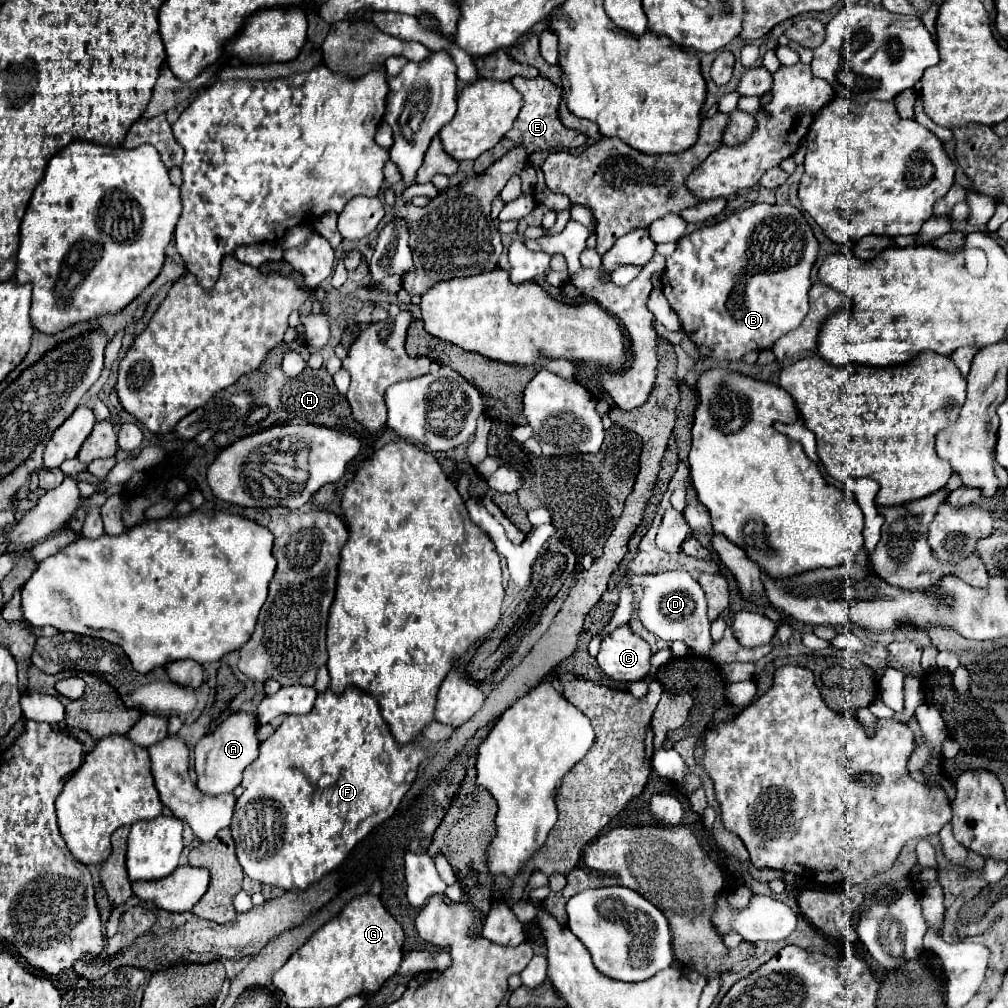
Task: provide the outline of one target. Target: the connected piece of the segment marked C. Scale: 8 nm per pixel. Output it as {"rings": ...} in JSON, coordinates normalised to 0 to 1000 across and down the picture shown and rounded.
{"rings":[[[615,620],[599,632],[591,654],[609,676],[637,676],[645,666],[645,650],[645,640],[629,630],[625,620]]]}

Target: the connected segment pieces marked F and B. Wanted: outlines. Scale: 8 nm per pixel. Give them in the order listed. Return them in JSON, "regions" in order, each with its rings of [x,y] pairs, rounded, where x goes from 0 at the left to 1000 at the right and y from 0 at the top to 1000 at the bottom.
{"regions":[[[[345,682],[339,689],[329,689],[327,684],[323,684],[313,693],[313,699],[308,707],[304,707],[304,709],[284,709],[282,715],[278,717],[278,721],[264,735],[258,737],[256,745],[258,745],[256,753],[250,759],[246,759],[246,763],[242,763],[242,773],[240,773],[242,787],[234,795],[228,824],[230,824],[230,832],[234,836],[234,848],[236,848],[236,854],[242,862],[242,866],[256,876],[266,876],[266,878],[278,880],[282,884],[304,884],[310,876],[317,874],[323,866],[333,862],[341,854],[341,850],[351,842],[353,836],[357,836],[373,818],[383,814],[393,805],[399,791],[405,787],[405,783],[409,781],[409,777],[413,773],[413,763],[415,763],[417,755],[423,751],[423,745],[415,739],[395,741],[385,719],[383,719],[383,715],[377,709],[375,695],[369,693],[365,688],[359,688],[353,682]]],[[[750,201],[742,207],[736,207],[732,211],[726,211],[720,219],[712,221],[712,223],[698,223],[698,225],[692,225],[690,229],[679,233],[675,239],[673,239],[673,247],[661,257],[661,267],[657,271],[657,289],[663,297],[663,303],[667,305],[667,309],[673,313],[675,316],[675,326],[677,330],[692,344],[702,344],[706,348],[706,356],[708,358],[732,358],[738,350],[742,348],[758,348],[758,346],[764,346],[768,342],[768,338],[772,334],[776,334],[778,330],[790,326],[796,316],[800,314],[802,311],[802,289],[806,285],[806,279],[804,279],[804,269],[806,269],[806,263],[812,255],[812,239],[810,235],[806,233],[806,227],[804,223],[800,221],[798,213],[786,205],[786,203],[762,203],[762,201]]]]}

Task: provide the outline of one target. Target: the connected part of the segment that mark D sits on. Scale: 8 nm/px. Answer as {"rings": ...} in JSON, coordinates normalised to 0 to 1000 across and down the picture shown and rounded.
{"rings":[[[663,566],[657,570],[629,572],[631,580],[639,580],[639,592],[635,594],[633,606],[637,620],[659,636],[677,636],[688,650],[702,652],[708,636],[704,632],[704,614],[700,612],[698,586],[681,566]]]}

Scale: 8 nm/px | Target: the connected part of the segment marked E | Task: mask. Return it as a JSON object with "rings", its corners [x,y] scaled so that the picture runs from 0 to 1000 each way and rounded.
{"rings":[[[510,76],[506,80],[510,84],[510,88],[514,88],[514,92],[520,96],[520,104],[516,114],[510,120],[510,126],[498,136],[498,140],[488,146],[486,150],[480,150],[472,160],[470,160],[470,170],[482,170],[484,164],[488,164],[490,160],[494,160],[502,150],[506,150],[510,144],[520,144],[524,152],[534,150],[534,148],[571,148],[575,144],[579,144],[581,136],[569,128],[563,128],[556,122],[554,118],[554,102],[558,96],[558,90],[552,88],[552,84],[548,84],[542,76],[532,76],[532,78],[520,78],[520,76]]]}

